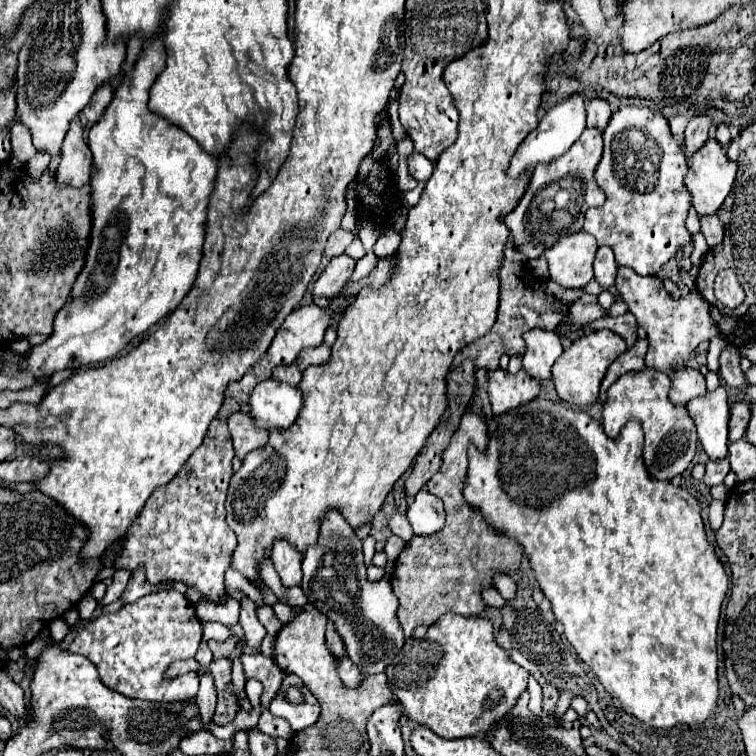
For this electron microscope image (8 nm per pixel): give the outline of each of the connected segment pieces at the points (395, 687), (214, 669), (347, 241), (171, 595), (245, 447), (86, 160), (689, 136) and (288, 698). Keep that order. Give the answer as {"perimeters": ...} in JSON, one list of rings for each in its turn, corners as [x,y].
{"perimeters":[[[[445,613],[441,619],[437,619],[437,623],[433,623],[429,629],[427,629],[427,635],[421,637],[421,639],[407,639],[403,649],[397,653],[397,659],[393,659],[393,663],[387,667],[387,679],[389,679],[389,687],[393,691],[393,695],[401,701],[405,713],[409,715],[409,719],[417,725],[425,725],[425,727],[431,727],[433,733],[437,733],[439,737],[443,739],[459,739],[459,737],[475,737],[475,735],[481,735],[481,733],[487,733],[495,721],[499,721],[511,707],[513,703],[519,699],[519,695],[527,689],[527,677],[529,673],[519,667],[517,663],[511,661],[509,653],[499,647],[495,643],[495,635],[493,635],[493,627],[491,627],[491,621],[485,619],[485,617],[463,617],[463,615],[453,615],[453,613]]],[[[229,657],[213,659],[209,663],[209,667],[205,667],[205,673],[209,673],[213,677],[215,689],[223,691],[231,683],[231,659]]],[[[337,229],[335,233],[331,233],[329,241],[327,241],[327,247],[325,247],[325,255],[327,257],[337,257],[337,255],[343,255],[345,253],[345,247],[349,247],[353,241],[353,235],[349,231],[343,231],[343,229]]],[[[159,591],[141,597],[139,601],[125,605],[117,613],[101,613],[93,621],[89,621],[73,639],[73,643],[67,647],[71,653],[87,657],[93,665],[99,667],[101,681],[113,689],[119,691],[125,697],[131,699],[143,699],[143,701],[163,701],[163,703],[185,703],[195,699],[199,689],[199,677],[197,673],[187,673],[177,679],[167,681],[163,677],[169,663],[177,659],[189,659],[195,657],[197,647],[201,643],[201,621],[195,615],[195,607],[177,591]]],[[[237,411],[237,413],[229,415],[227,425],[229,425],[229,435],[233,441],[233,449],[235,449],[237,459],[243,459],[253,449],[265,447],[269,433],[255,429],[253,421],[249,419],[249,413]]],[[[81,117],[73,119],[69,131],[65,135],[65,143],[61,145],[61,163],[57,169],[57,181],[73,187],[81,187],[91,177],[93,155],[83,139],[83,123]]],[[[693,115],[685,127],[685,145],[689,155],[693,155],[707,139],[709,139],[711,117],[709,115]]],[[[287,673],[279,693],[269,705],[269,711],[277,717],[287,719],[293,731],[297,733],[319,719],[319,701],[297,675]]]]}

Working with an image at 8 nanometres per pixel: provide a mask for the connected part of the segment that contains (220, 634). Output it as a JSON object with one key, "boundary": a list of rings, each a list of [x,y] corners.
{"boundary":[[[203,622],[203,641],[209,641],[209,639],[215,639],[215,641],[225,641],[229,635],[231,635],[231,631],[229,631],[229,627],[225,627],[225,625],[221,625],[221,623],[213,623],[213,622]]]}

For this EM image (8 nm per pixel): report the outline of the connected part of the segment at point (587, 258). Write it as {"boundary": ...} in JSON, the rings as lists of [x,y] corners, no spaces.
{"boundary":[[[585,231],[561,237],[543,253],[549,263],[549,277],[567,289],[585,287],[593,279],[595,251],[597,241]]]}

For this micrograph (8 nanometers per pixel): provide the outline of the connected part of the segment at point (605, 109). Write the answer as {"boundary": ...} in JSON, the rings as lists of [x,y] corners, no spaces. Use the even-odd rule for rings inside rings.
{"boundary":[[[591,99],[587,105],[587,127],[599,127],[601,131],[607,127],[611,117],[611,107],[605,99]]]}

